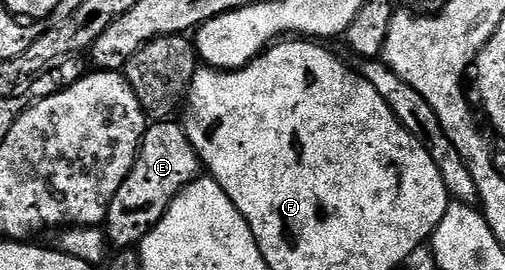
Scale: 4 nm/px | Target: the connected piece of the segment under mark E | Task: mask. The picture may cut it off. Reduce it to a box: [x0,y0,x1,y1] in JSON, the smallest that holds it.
[103,121,202,248]

